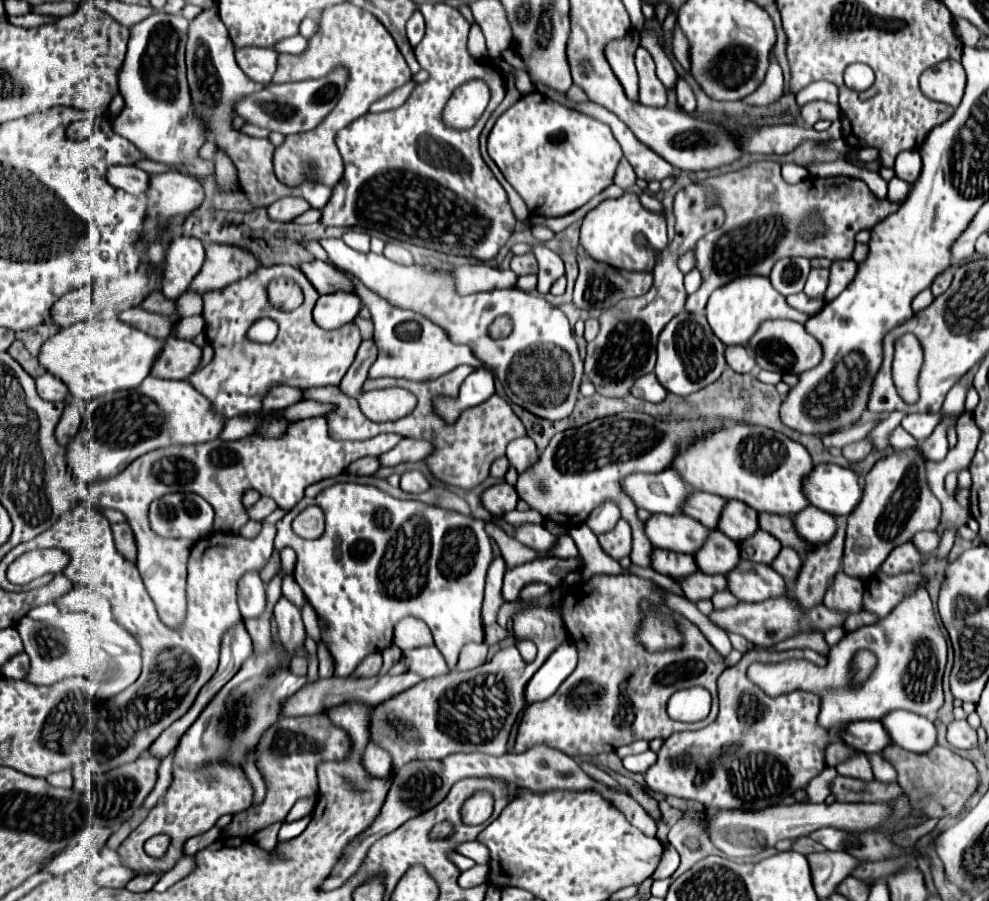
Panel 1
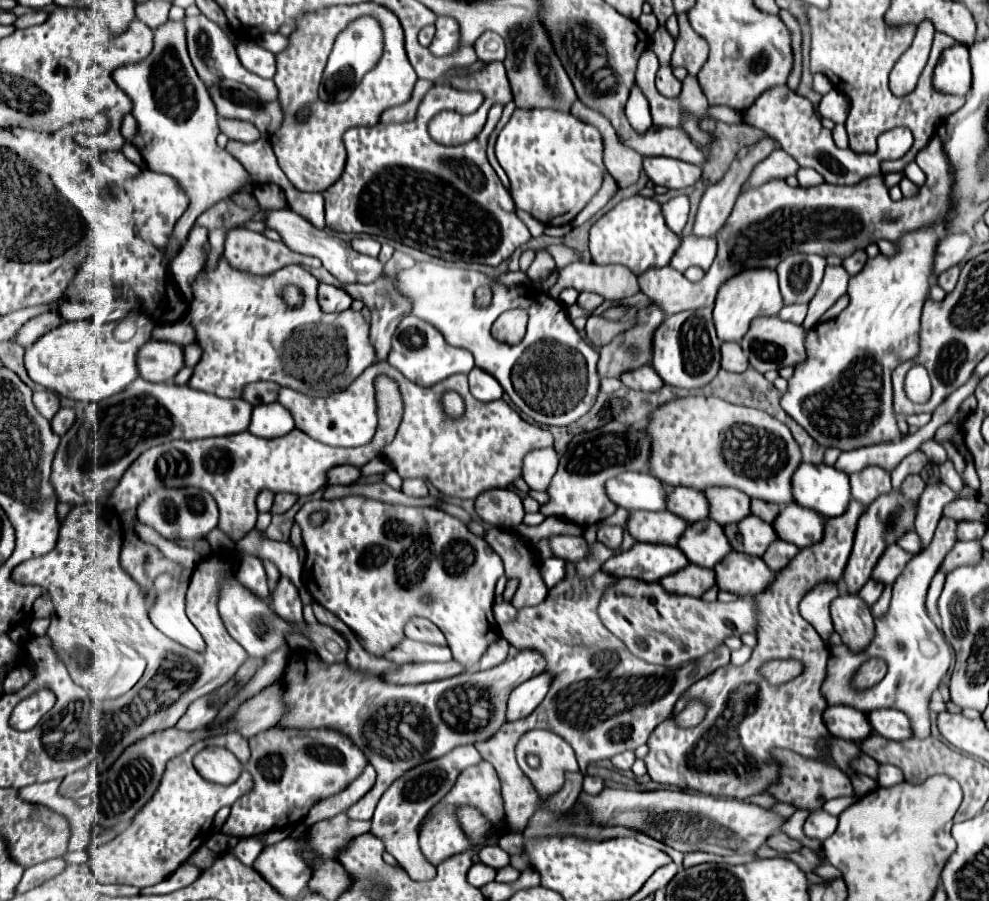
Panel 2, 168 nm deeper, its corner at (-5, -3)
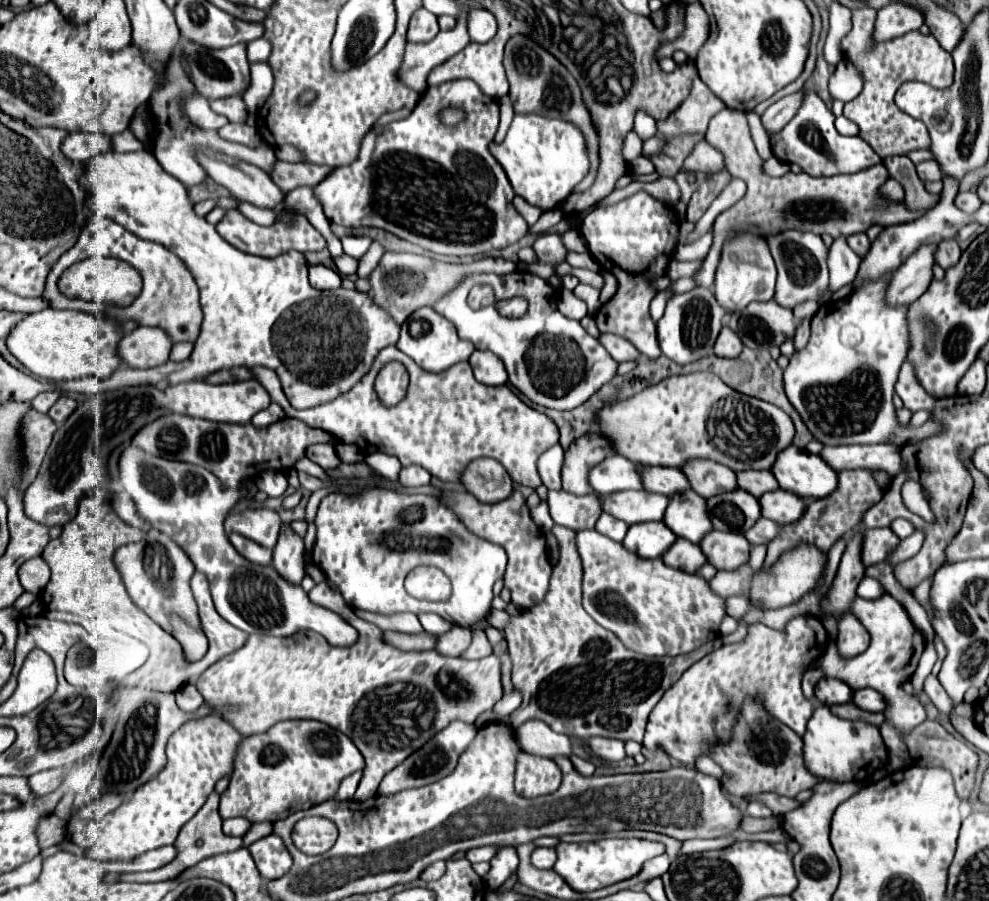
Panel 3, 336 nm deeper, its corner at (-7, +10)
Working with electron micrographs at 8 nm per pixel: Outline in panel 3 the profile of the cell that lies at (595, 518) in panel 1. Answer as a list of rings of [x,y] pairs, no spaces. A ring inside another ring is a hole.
[[[602,512],[602,516],[596,522],[596,530],[602,532],[604,536],[616,540],[616,542],[622,542],[626,532],[628,532],[628,524],[622,522],[622,520],[616,520],[614,516],[610,516],[606,512]]]

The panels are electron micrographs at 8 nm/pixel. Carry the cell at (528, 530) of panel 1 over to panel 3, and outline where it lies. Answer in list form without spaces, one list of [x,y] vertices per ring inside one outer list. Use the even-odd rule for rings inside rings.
[[[596,530],[578,532],[576,542],[584,568],[582,606],[602,628],[622,638],[622,644],[626,644],[626,648],[644,656],[678,656],[688,654],[718,636],[720,622],[726,616],[724,600],[710,590],[704,578],[678,572],[676,568],[666,566],[660,558],[642,560],[642,556],[634,556],[634,552],[626,550],[620,542],[614,542],[598,534]]]

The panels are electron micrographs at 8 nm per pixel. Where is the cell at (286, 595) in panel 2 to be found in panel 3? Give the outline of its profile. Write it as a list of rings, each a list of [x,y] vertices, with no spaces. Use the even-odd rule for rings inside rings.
[[[282,524],[278,544],[274,546],[272,566],[292,584],[300,584],[304,578],[304,540],[290,528],[290,524]]]

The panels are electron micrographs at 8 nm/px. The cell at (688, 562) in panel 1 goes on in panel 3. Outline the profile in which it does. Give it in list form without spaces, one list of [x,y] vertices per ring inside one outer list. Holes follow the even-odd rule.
[[[658,522],[630,526],[622,544],[642,558],[660,558],[674,544],[674,540],[674,532],[670,532],[664,522]]]

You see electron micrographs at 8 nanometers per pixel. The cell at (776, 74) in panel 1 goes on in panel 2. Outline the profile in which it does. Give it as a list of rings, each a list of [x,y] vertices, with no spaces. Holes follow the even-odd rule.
[[[776,85],[768,91],[764,91],[752,107],[744,111],[744,119],[750,125],[762,129],[768,133],[781,148],[792,155],[802,167],[812,167],[816,169],[826,183],[836,183],[836,185],[854,185],[866,177],[880,175],[880,157],[870,155],[870,153],[854,153],[854,151],[842,151],[834,145],[832,133],[820,125],[818,115],[812,109],[812,103],[788,89],[788,85]]]

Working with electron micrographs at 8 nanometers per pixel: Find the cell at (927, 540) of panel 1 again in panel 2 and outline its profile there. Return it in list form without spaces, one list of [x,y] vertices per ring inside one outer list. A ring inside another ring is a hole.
[[[910,531],[908,535],[904,535],[904,537],[898,541],[898,545],[900,545],[902,549],[906,549],[908,553],[912,553],[912,555],[920,553],[920,549],[922,549],[922,541],[920,541],[920,537],[916,535],[916,531]]]

